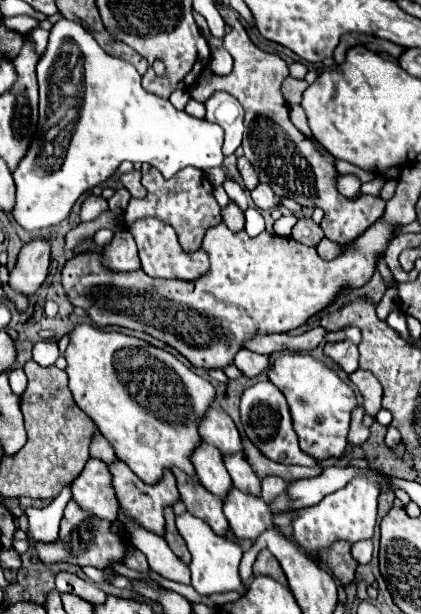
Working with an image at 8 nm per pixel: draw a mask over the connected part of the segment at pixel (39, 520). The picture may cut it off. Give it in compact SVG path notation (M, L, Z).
M69 484L61 490L61 494L57 498L53 498L53 502L49 506L27 508L25 514L29 518L29 534L35 540L43 540L43 542L57 540L59 522L61 522L63 508L67 502L69 502Z

